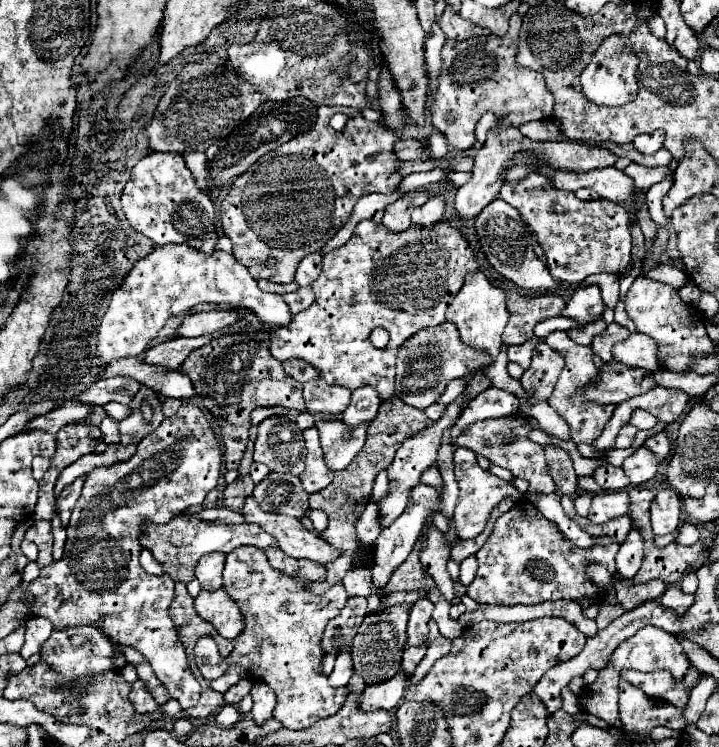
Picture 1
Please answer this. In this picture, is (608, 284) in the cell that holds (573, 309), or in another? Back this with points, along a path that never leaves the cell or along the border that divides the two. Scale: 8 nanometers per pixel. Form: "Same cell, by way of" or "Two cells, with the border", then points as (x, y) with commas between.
Two cells, with the border (579, 286), (589, 287), (592, 285), (597, 285), (600, 288), (601, 296), (603, 296), (605, 308)

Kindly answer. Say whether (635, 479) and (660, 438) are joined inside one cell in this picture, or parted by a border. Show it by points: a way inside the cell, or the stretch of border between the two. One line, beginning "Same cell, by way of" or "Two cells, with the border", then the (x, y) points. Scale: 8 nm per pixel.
Two cells, with the border (644, 444), (648, 449), (650, 449), (650, 451), (653, 451), (656, 454), (656, 457), (658, 457), (658, 461), (660, 462)

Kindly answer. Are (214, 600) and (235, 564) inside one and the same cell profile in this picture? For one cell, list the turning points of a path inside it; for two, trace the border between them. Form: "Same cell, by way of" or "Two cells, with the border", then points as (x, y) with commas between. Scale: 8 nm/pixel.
Two cells, with the border (222, 588), (240, 606), (240, 611), (245, 619), (243, 633), (235, 639)

